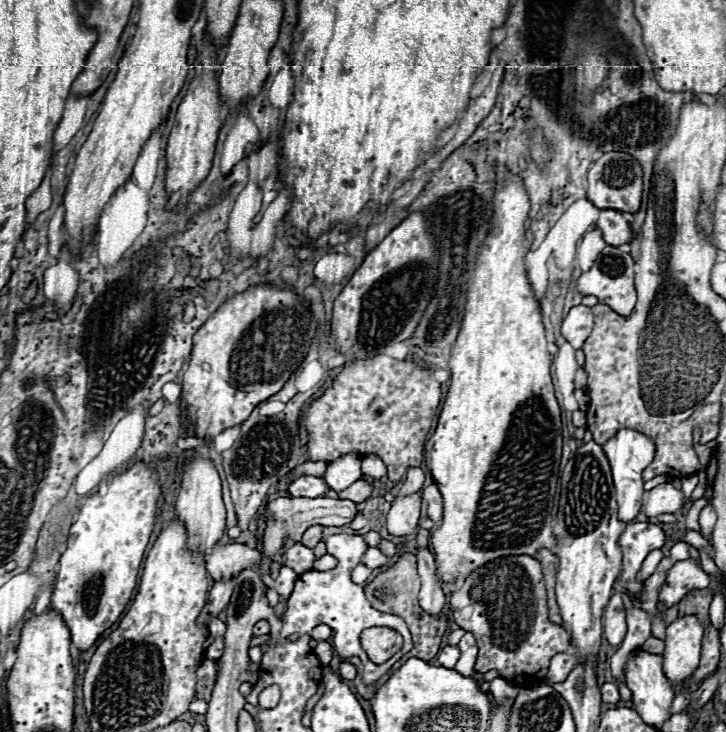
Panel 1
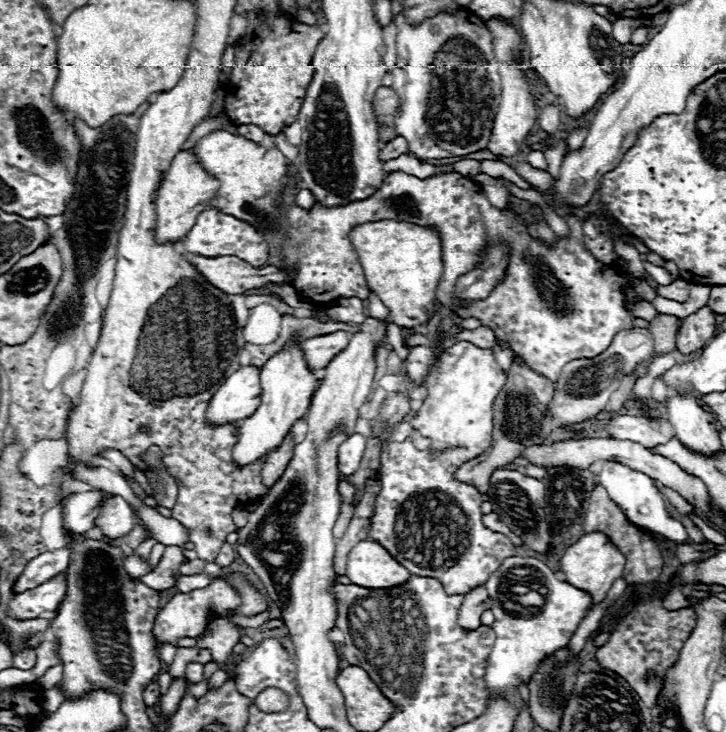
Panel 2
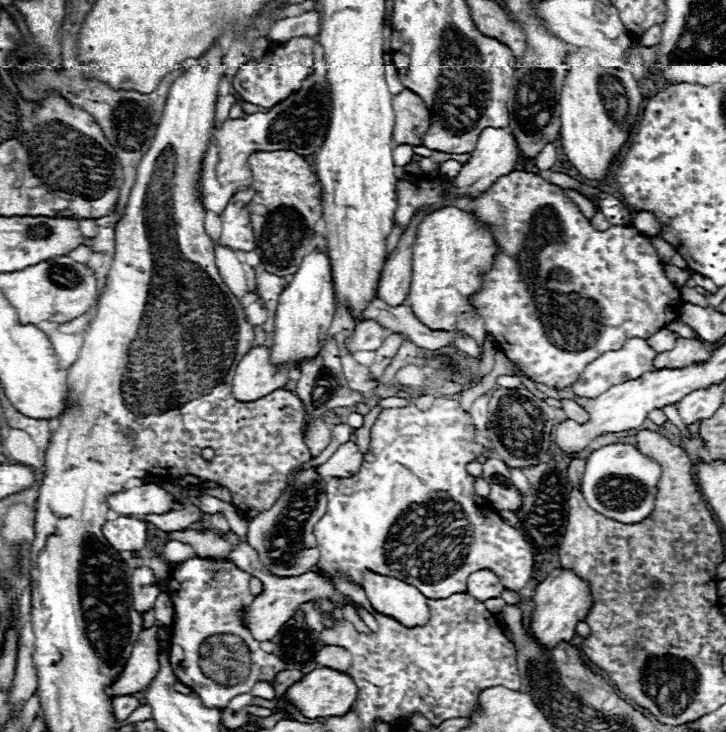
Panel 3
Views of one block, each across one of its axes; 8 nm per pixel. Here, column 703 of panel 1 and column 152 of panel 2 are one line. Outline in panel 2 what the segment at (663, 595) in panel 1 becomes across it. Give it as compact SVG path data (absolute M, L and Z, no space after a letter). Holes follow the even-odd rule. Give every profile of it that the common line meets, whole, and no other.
M168 546L162 560L156 564L156 568L144 574L140 580L154 590L168 590L176 584L178 568L182 562L186 562L184 550L180 546Z

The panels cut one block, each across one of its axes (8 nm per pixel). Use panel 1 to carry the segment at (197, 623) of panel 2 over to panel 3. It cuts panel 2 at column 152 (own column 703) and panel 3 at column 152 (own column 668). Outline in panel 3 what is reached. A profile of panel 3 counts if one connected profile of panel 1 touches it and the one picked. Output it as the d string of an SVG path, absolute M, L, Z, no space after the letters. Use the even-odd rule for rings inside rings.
M154 624L152 628L140 632L138 642L132 650L132 656L128 658L128 664L126 664L122 676L108 690L108 694L112 694L112 696L136 694L136 692L142 692L150 684L150 680L154 680L154 676L160 670L160 662L158 661L160 648L157 638L160 627L163 626Z

